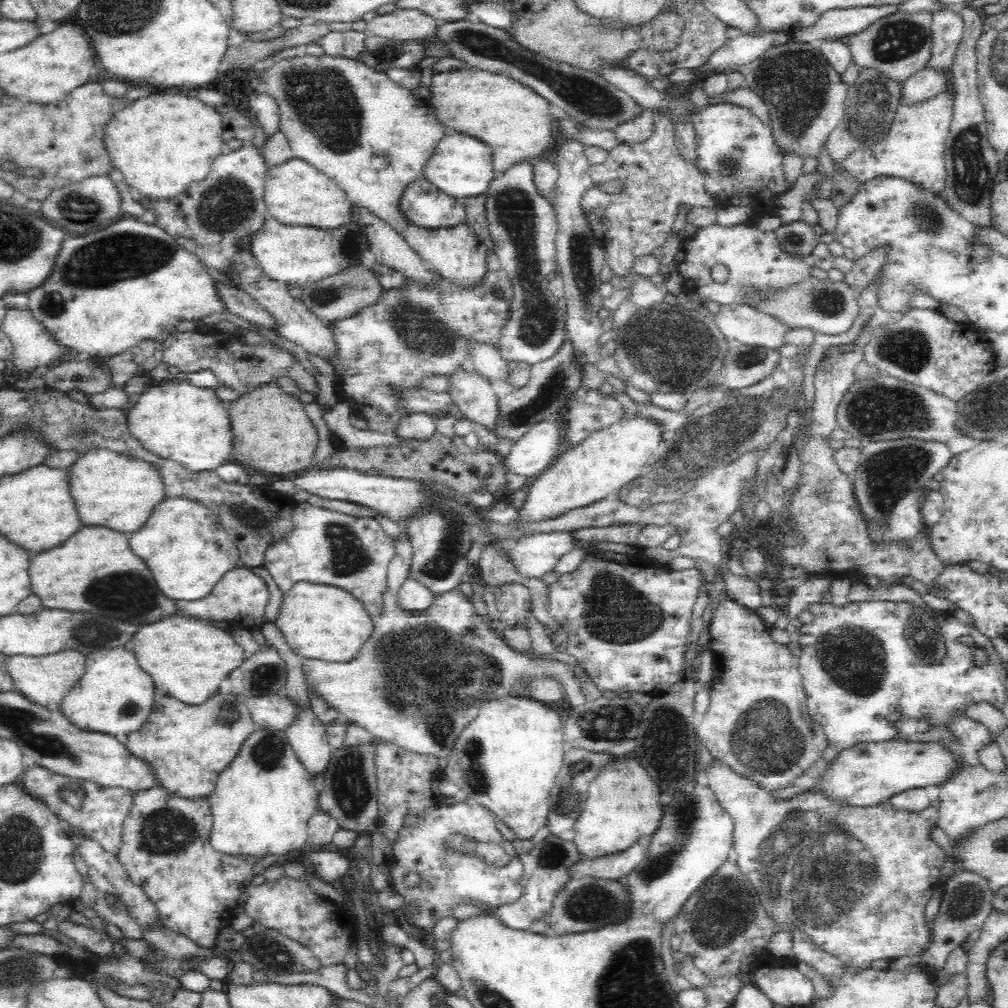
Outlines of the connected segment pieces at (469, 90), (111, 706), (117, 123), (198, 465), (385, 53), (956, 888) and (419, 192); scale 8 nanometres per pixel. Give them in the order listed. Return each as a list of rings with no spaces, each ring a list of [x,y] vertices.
[[[472,68],[434,72],[429,89],[430,97],[426,99],[426,102],[433,110],[437,122],[444,126],[446,131],[466,134],[481,140],[492,152],[492,168],[496,172],[504,172],[519,160],[535,160],[536,157],[550,148],[553,118],[549,113],[549,102],[544,98],[540,98],[530,88],[518,84],[518,82],[507,76]]]
[[[128,646],[100,650],[86,655],[86,673],[76,687],[59,704],[59,711],[78,729],[115,738],[120,744],[141,730],[147,722],[154,703],[153,680],[138,667],[136,657]]]
[[[152,94],[150,98],[135,100],[132,106],[112,115],[105,124],[103,143],[112,168],[119,170],[124,181],[142,197],[151,199],[172,199],[179,196],[191,183],[205,180],[212,162],[220,156],[223,139],[221,114],[212,106],[206,106],[188,96]]]
[[[182,375],[152,386],[128,412],[129,433],[152,454],[174,460],[188,472],[212,471],[228,462],[232,432],[228,412],[212,389],[192,386]]]
[[[438,33],[430,37],[430,42],[428,38],[398,42],[368,35],[366,46],[358,59],[362,59],[372,68],[385,71],[389,68],[412,68],[428,56],[428,44],[432,48],[440,49],[446,46],[446,41],[440,39]]]
[[[958,872],[945,885],[945,891],[939,911],[932,922],[933,946],[920,958],[920,964],[930,971],[940,971],[947,962],[947,957],[966,936],[979,930],[982,923],[993,910],[993,894],[983,878],[971,872]]]
[[[423,177],[416,178],[402,190],[398,211],[408,225],[435,232],[467,223],[462,200],[440,193]]]

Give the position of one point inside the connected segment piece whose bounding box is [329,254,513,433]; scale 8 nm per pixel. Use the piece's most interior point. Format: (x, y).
(409, 334)

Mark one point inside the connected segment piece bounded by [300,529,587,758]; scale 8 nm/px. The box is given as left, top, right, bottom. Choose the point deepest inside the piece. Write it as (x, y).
(406, 685)

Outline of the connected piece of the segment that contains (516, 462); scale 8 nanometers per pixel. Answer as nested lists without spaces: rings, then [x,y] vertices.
[[[542,421],[533,424],[512,446],[503,458],[504,472],[518,476],[538,476],[562,452],[560,430],[562,421]]]

